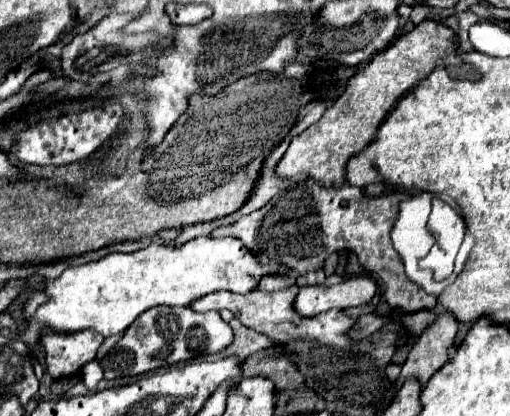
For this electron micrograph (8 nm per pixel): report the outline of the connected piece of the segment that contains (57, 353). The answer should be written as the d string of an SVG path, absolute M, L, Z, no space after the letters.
M84 330L80 334L44 334L42 350L48 362L49 375L58 379L78 372L84 364L96 358L96 352L104 336L94 330Z

